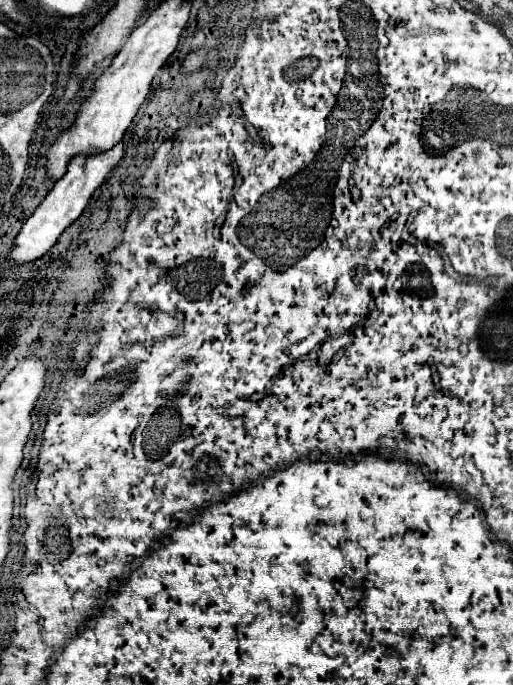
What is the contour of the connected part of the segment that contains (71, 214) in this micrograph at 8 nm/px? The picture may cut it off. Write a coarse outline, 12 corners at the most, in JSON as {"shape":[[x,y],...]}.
{"shape":[[76,155],[28,217],[10,257],[42,257],[124,157]]}

